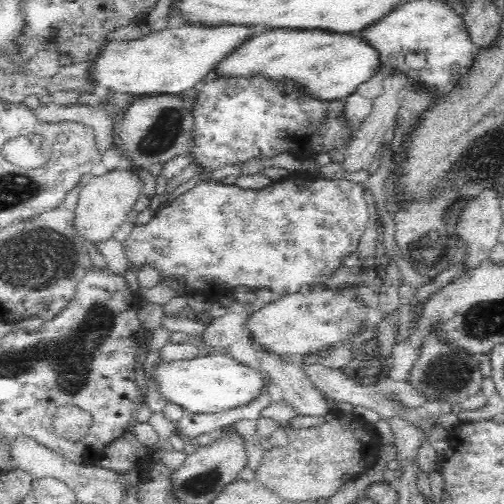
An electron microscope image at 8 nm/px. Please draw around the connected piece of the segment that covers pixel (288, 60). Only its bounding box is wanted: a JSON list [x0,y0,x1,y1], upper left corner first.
[212,30,379,101]

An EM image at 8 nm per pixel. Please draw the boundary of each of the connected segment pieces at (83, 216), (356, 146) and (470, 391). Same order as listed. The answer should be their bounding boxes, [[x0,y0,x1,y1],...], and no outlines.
[[74,169,142,244],[343,72,412,174],[406,336,483,406]]

